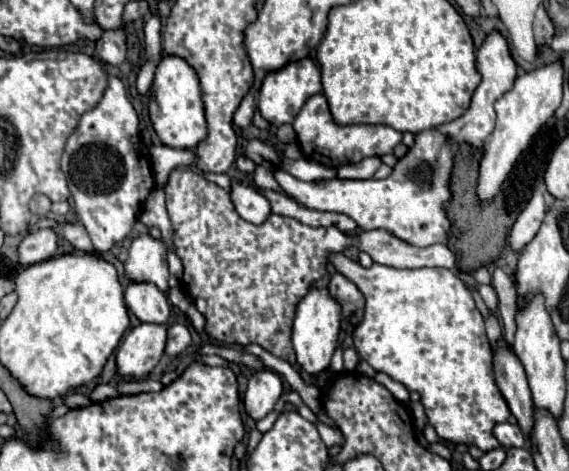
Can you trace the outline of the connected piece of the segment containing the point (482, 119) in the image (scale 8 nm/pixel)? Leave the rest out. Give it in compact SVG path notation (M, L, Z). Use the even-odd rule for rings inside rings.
M494 29L494 31L490 31L490 33L486 35L486 39L484 39L484 43L480 45L478 55L476 55L476 67L478 67L478 71L480 71L480 75L482 75L482 83L476 87L476 91L474 91L474 95L472 95L470 109L468 109L462 117L450 121L448 125L438 127L438 131L446 133L454 143L466 141L466 143L470 143L470 145L474 145L474 147L482 147L484 141L488 139L488 135L494 131L494 123L496 123L494 103L496 103L498 97L502 97L502 93L506 93L506 91L512 87L512 83L514 83L514 79L516 79L516 75L518 75L518 67L516 67L512 55L510 55L506 37L504 37L500 31Z

